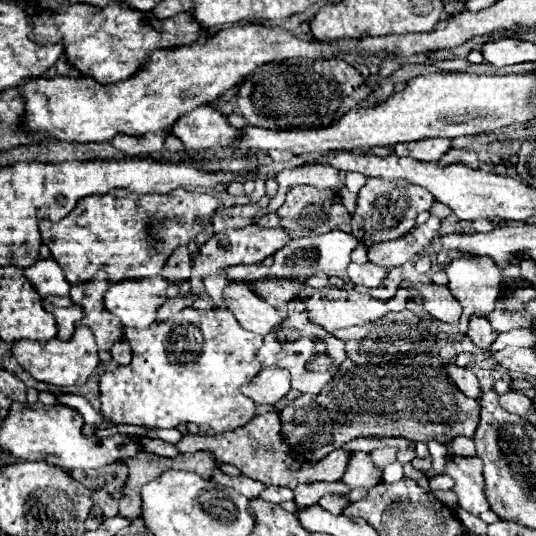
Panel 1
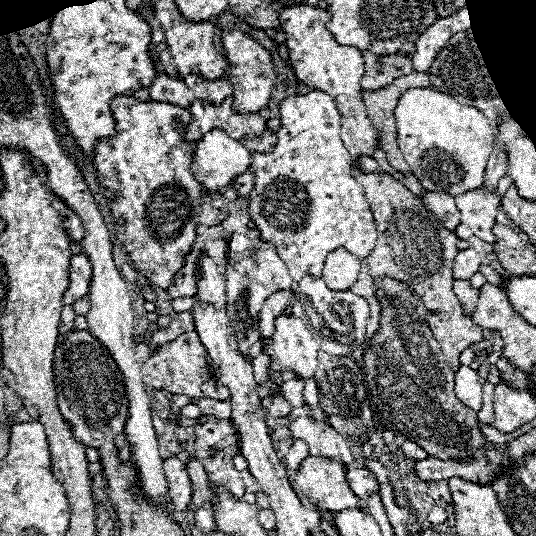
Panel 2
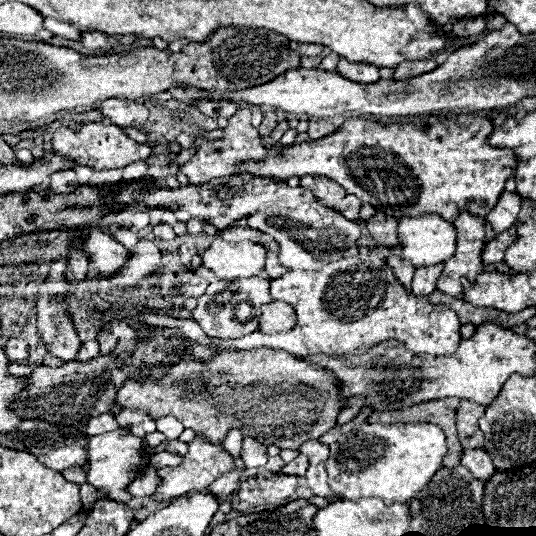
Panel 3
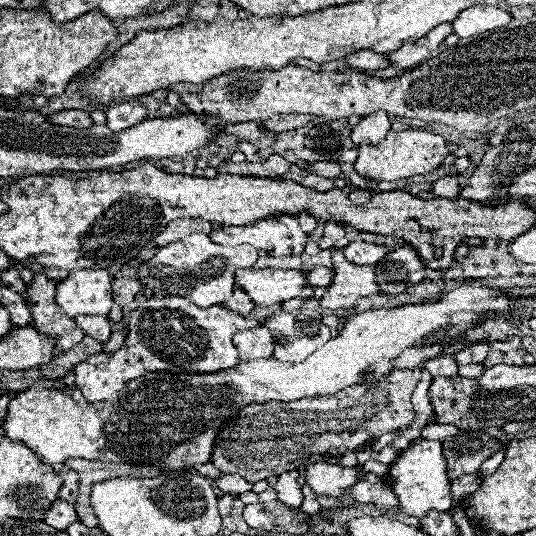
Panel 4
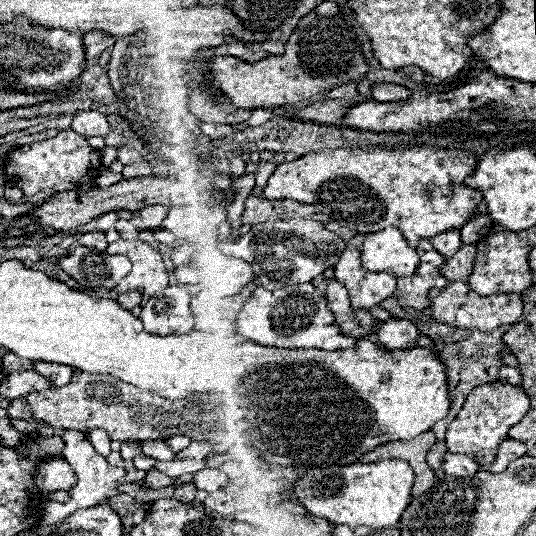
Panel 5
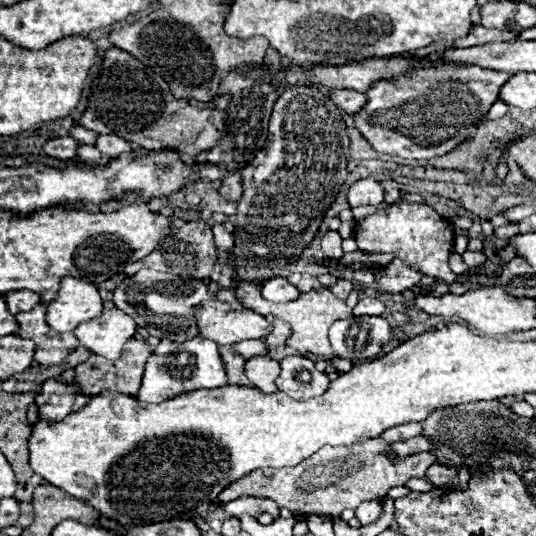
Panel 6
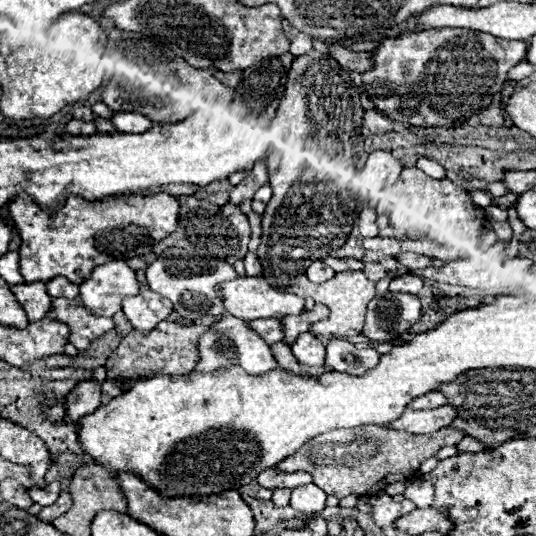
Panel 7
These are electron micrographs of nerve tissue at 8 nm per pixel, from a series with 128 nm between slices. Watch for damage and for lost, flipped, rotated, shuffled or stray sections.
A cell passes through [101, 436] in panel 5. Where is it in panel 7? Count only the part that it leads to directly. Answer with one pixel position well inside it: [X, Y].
[420, 490]

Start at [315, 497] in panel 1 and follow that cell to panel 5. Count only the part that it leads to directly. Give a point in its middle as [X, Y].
[209, 480]

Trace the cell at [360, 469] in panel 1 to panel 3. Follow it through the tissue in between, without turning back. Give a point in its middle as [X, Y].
[232, 443]

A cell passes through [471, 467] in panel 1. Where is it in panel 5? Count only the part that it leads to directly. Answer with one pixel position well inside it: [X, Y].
[97, 481]

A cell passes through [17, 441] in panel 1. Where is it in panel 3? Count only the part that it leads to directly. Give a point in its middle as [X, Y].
[386, 378]

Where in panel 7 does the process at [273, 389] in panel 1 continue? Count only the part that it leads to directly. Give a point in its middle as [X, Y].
[310, 351]

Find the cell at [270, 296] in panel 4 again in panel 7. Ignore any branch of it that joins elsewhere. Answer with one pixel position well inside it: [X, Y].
[249, 299]

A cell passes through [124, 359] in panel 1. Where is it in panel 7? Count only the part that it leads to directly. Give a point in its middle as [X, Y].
[145, 311]

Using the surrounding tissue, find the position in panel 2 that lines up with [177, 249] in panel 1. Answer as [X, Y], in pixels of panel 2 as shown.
[188, 223]

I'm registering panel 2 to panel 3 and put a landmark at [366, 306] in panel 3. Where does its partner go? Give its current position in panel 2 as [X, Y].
[299, 194]

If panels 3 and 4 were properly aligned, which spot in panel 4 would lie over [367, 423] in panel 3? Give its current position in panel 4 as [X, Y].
[174, 467]

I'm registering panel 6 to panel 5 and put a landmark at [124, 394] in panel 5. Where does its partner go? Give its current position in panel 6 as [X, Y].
[342, 460]

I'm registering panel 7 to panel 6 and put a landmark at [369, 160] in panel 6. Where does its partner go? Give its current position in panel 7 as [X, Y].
[389, 128]

